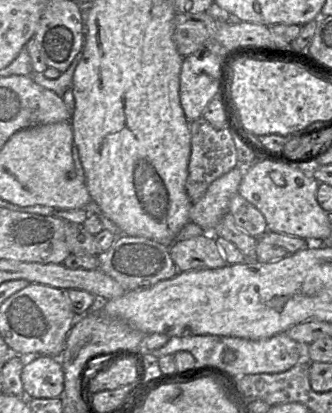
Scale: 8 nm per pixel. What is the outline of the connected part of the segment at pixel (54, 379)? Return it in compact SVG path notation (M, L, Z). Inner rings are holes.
M46 355L24 358L21 380L25 397L61 397L64 390L64 371L60 359Z

